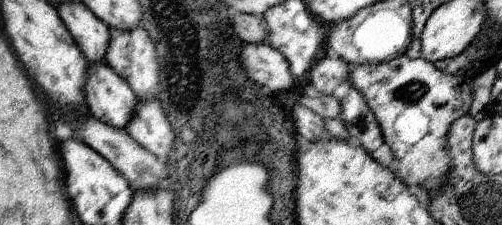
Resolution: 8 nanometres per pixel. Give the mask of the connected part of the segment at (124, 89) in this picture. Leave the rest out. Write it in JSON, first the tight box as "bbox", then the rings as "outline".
{"bbox":[83,61,139,129],"outline":[[[105,61],[89,63],[83,93],[85,111],[89,111],[91,117],[97,117],[99,121],[117,129],[125,129],[139,101],[129,83],[121,75],[117,75]]]}

